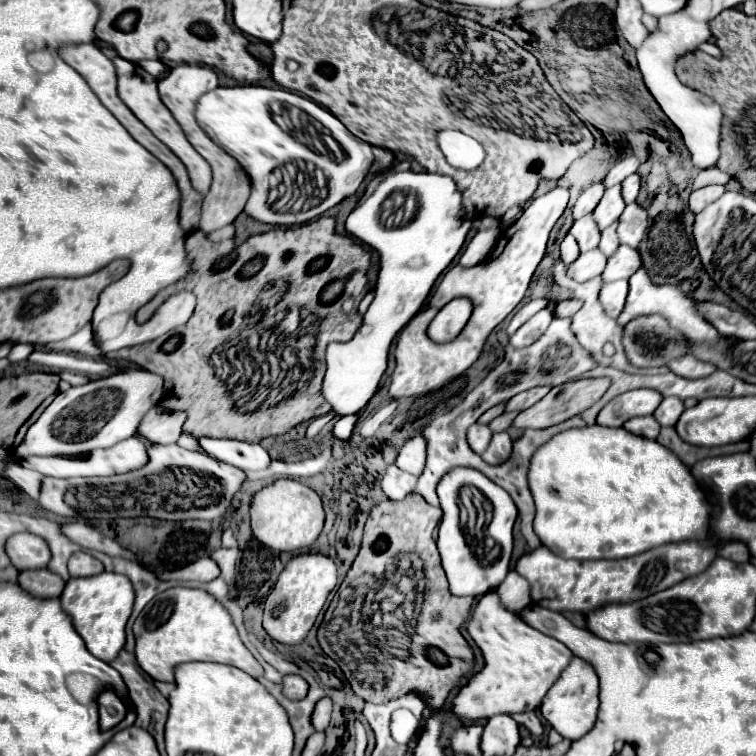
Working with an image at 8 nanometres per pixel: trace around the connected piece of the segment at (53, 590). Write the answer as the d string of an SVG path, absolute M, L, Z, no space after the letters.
M39 568L39 570L21 570L19 586L37 598L53 598L53 596L59 598L65 582L63 578L59 578L59 574L51 572L49 568Z

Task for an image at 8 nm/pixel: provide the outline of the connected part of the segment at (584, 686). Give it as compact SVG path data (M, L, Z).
M573 656L571 664L565 668L561 678L543 698L541 714L563 738L569 738L571 742L575 742L595 726L597 712L599 712L599 676L587 660Z

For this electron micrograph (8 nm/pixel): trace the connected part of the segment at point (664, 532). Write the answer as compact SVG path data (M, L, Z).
M595 424L595 426L571 428L571 430L565 430L557 436L553 436L547 444L539 446L539 450L533 454L529 472L527 472L527 486L531 490L531 496L533 496L535 508L537 508L533 530L539 536L541 544L545 544L555 556L573 558L573 560L615 560L615 558L629 558L629 556L641 554L643 550L651 550L651 546L661 546L663 542L707 538L709 502L707 502L703 490L699 488L699 484L695 482L695 478L691 478L689 468L685 468L683 462L679 462L679 458L675 458L675 454L671 454L669 450L663 450L663 446L659 446L659 442L633 436L625 428L603 428L603 426Z

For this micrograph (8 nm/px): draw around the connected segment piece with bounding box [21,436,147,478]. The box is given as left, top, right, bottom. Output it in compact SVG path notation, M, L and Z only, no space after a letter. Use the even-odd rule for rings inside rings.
M131 436L127 440L121 440L119 444L103 450L95 448L85 458L63 458L63 456L29 456L21 464L41 472L43 476L57 476L57 478L71 478L71 476L113 476L113 474L125 474L131 470L141 468L147 462L147 446L141 436Z

